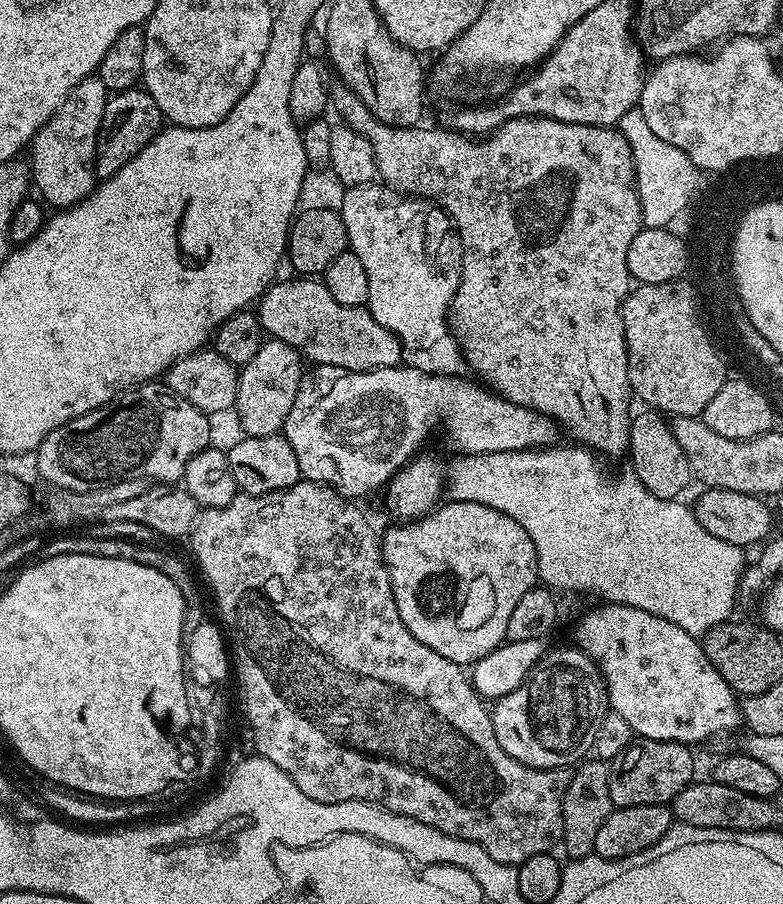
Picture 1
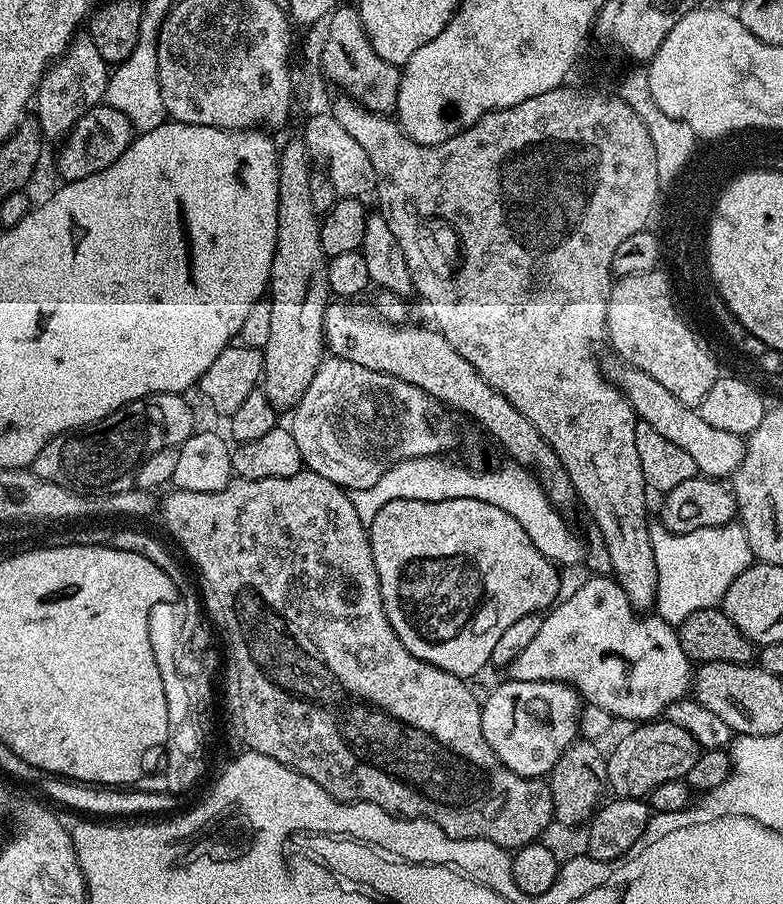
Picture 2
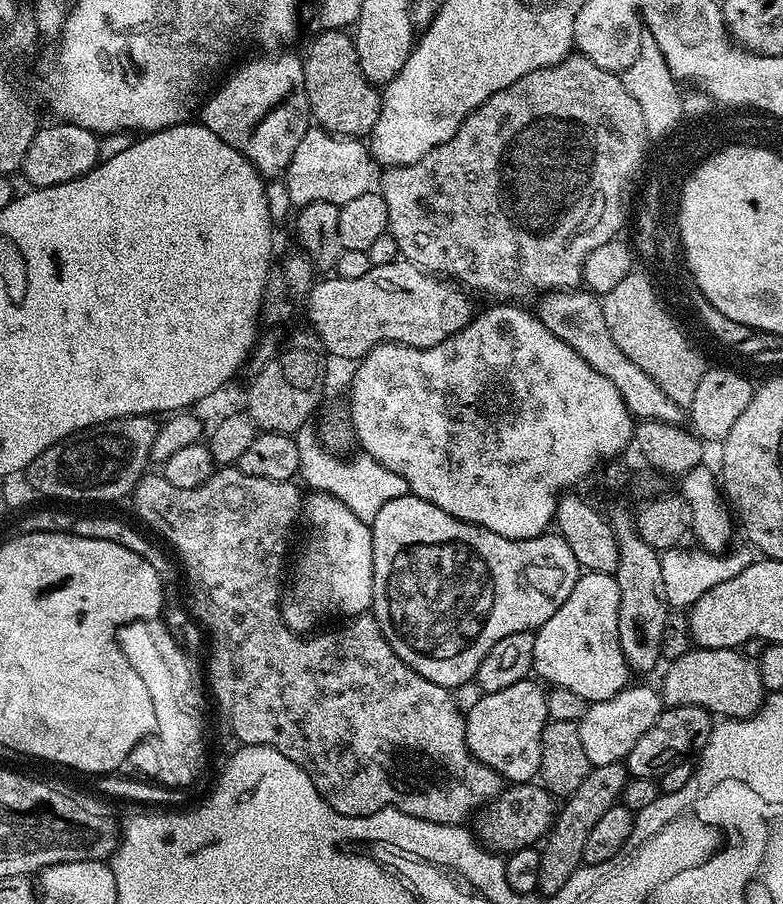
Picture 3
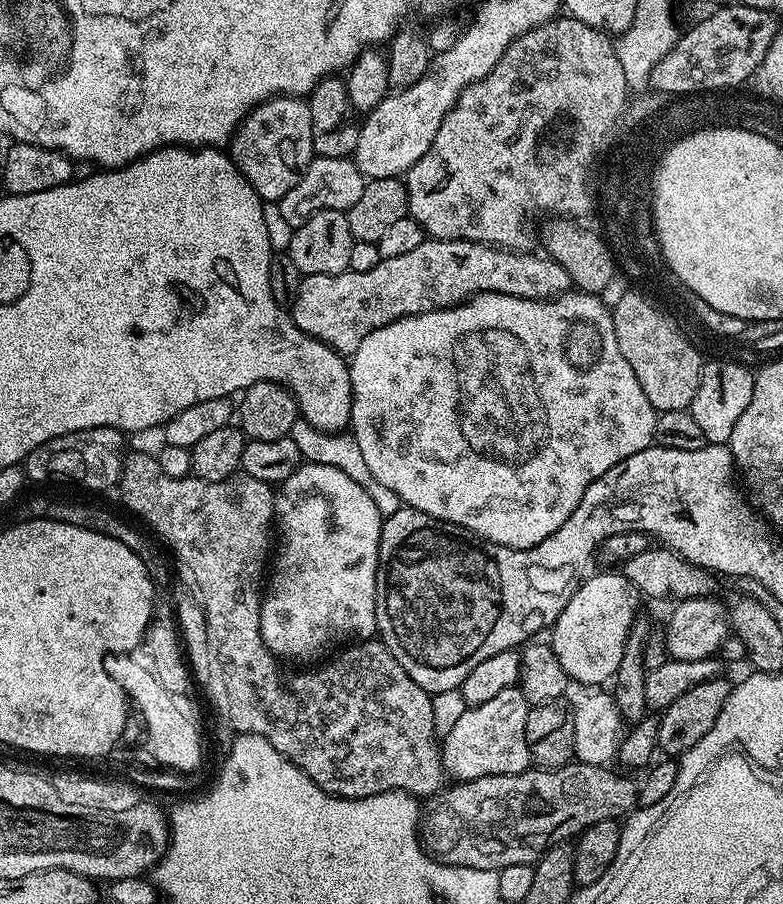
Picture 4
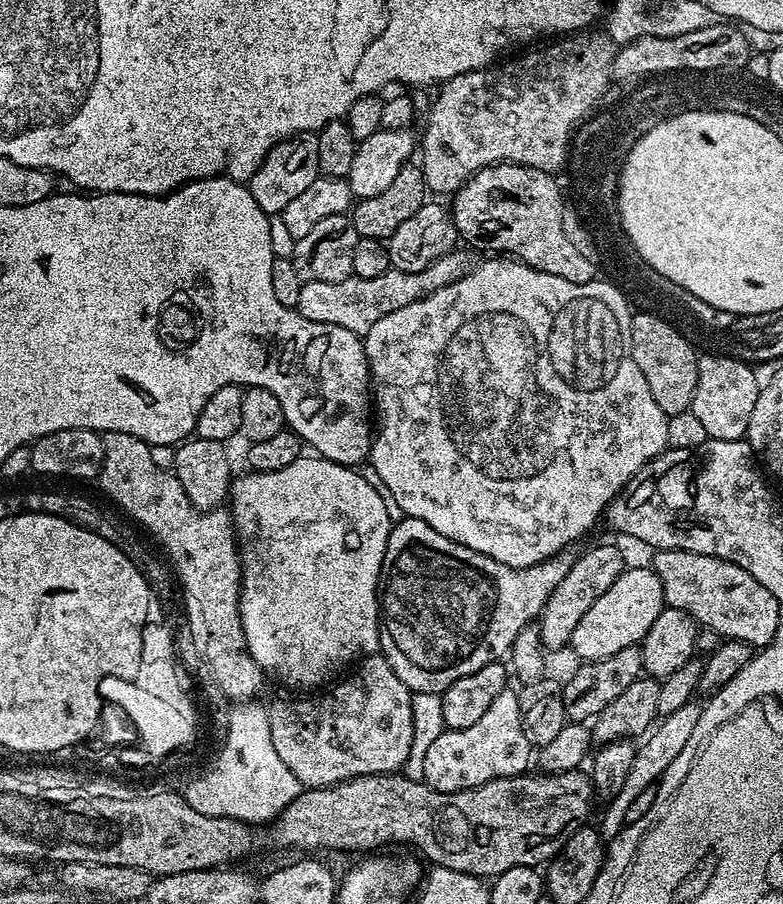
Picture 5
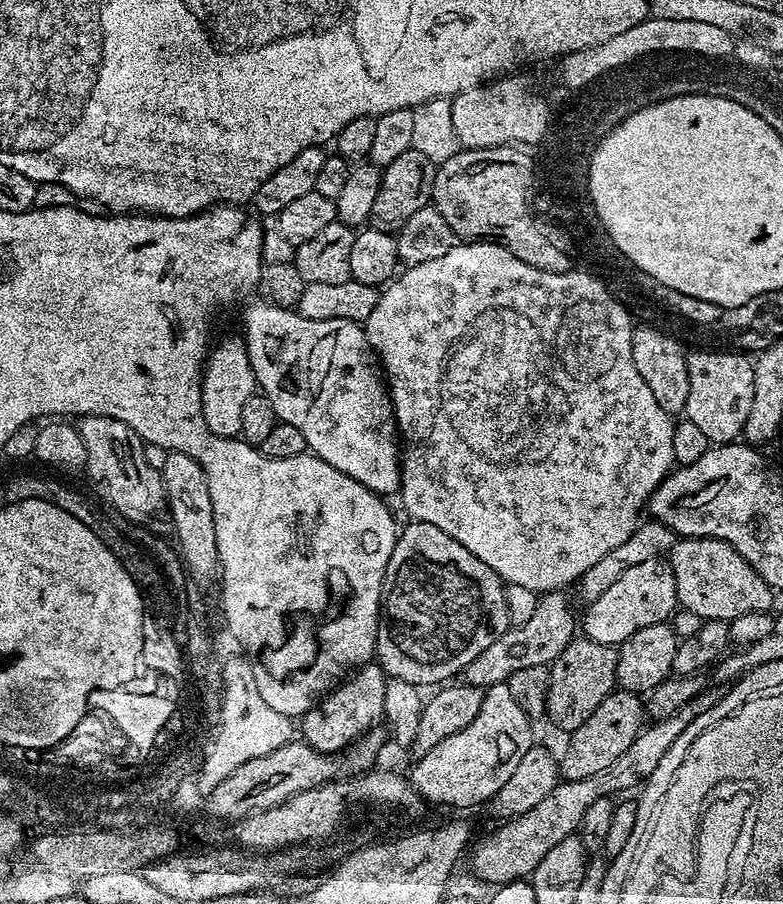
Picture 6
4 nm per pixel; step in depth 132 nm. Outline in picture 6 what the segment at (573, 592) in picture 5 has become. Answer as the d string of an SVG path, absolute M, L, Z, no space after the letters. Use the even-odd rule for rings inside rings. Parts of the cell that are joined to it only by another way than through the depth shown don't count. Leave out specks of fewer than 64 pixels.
M563 591L545 592L539 597L534 614L520 627L509 627L495 642L486 646L474 662L464 667L462 673L463 683L481 690L490 686L507 684L510 674L518 670L527 670L529 666L548 666L556 660L570 641L577 635L578 620L572 617L572 608L564 597Z

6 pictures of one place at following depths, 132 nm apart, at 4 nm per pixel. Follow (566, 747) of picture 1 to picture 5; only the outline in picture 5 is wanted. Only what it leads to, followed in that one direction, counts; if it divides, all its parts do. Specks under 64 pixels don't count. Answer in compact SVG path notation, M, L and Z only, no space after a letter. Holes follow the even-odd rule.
M505 690L490 702L490 710L474 722L474 726L466 726L466 730L445 730L430 745L426 753L423 783L429 784L439 792L457 792L474 786L482 786L491 780L518 776L529 771L528 752L530 745L526 742L526 734L522 734L522 718L520 717L520 698L515 691Z

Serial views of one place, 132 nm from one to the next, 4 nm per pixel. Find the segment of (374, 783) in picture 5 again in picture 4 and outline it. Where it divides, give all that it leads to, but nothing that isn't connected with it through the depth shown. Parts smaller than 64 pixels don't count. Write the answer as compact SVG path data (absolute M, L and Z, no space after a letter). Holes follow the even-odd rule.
M573 762L561 768L530 766L518 774L453 783L453 788L445 787L423 805L420 843L432 859L450 866L499 872L506 866L535 865L546 850L579 837L590 826L607 820L620 822L637 811L637 781L612 770Z

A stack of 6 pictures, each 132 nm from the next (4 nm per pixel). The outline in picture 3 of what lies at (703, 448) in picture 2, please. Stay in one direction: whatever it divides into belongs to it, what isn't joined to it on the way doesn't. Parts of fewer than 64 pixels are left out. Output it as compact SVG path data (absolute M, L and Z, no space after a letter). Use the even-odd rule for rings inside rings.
M557 290L546 292L539 297L538 315L540 321L562 342L573 348L598 374L610 378L614 386L618 386L618 394L622 394L622 402L632 412L637 421L657 420L658 422L670 422L679 424L682 420L682 409L679 408L666 394L658 387L658 382L650 378L643 370L634 366L622 350L618 350L618 342L610 338L610 329L606 326L606 314L601 297L595 292L587 290Z

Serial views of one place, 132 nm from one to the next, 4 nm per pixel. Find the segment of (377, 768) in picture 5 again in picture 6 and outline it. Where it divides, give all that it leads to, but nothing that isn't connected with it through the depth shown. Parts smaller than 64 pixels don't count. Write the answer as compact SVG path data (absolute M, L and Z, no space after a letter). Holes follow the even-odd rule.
M369 662L357 667L299 721L298 732L304 735L301 736L303 743L319 752L343 753L349 744L359 740L379 721L376 719L380 715L385 715L385 679L386 673L379 663Z

